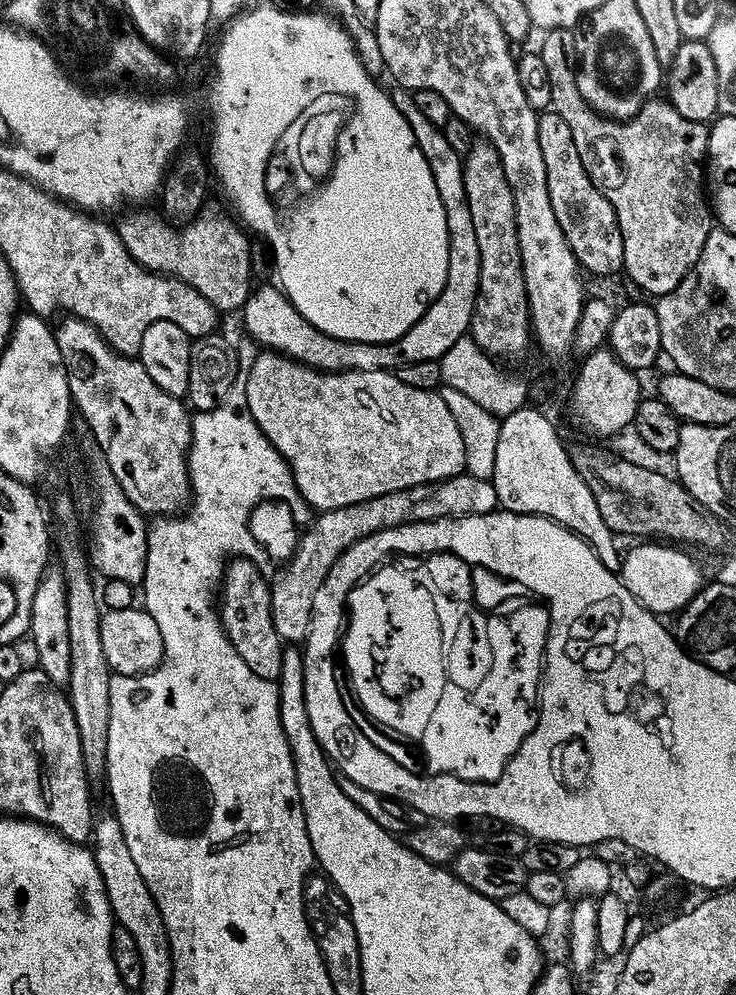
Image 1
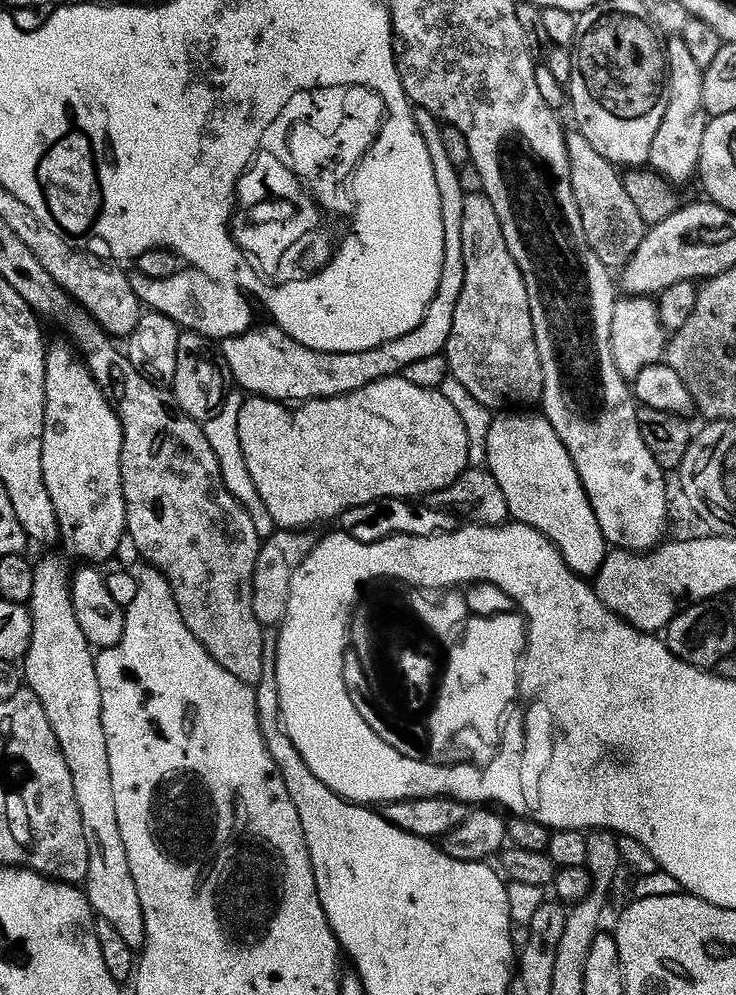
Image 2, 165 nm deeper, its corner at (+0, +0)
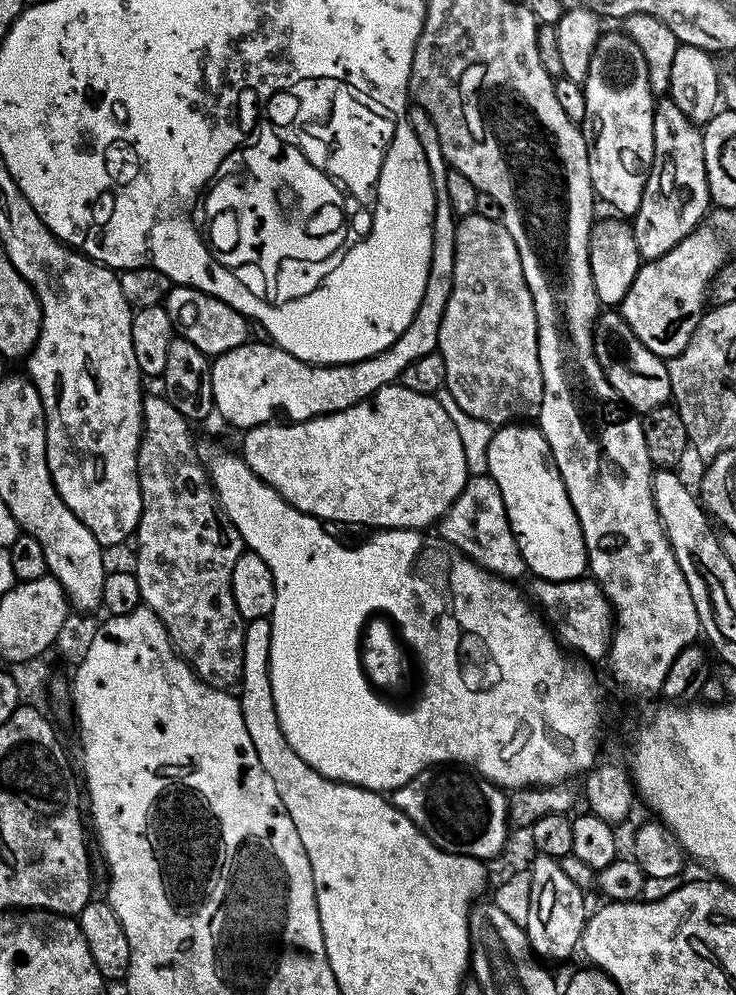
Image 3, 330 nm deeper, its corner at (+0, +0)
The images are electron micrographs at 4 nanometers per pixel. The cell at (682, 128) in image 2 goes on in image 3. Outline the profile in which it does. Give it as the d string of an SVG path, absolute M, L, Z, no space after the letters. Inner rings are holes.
M657 99L654 104L652 165L642 190L642 202L630 220L641 261L657 260L662 258L662 254L674 250L674 246L689 236L709 212L708 175L701 125L688 118L671 99Z

